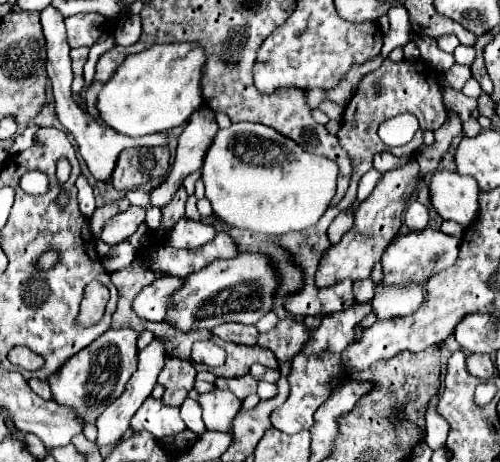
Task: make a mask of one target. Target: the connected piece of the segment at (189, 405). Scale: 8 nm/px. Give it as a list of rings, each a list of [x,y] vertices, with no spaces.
[[[187,397],[181,405],[181,419],[185,421],[187,429],[191,429],[197,435],[201,435],[205,431],[205,425],[203,425],[203,419],[201,419],[201,407],[191,397]]]

